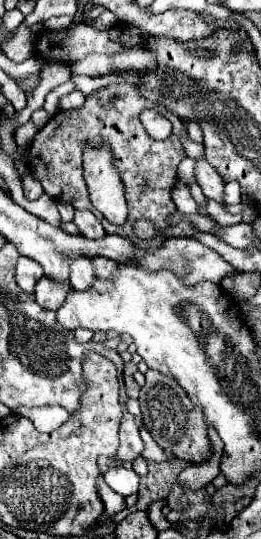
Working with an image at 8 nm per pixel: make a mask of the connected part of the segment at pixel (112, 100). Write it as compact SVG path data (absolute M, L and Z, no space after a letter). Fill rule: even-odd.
M112 83L108 87L102 87L94 91L92 95L86 97L86 103L80 109L70 109L70 111L58 111L32 139L32 145L28 147L28 163L32 177L38 179L44 187L44 193L50 195L52 199L58 199L62 203L72 205L74 209L90 209L106 229L106 233L120 235L132 241L134 247L138 249L148 249L148 247L158 247L162 245L168 237L158 237L152 241L142 241L134 235L132 223L140 217L148 217L156 223L160 231L168 229L168 215L174 213L174 203L172 203L172 187L176 183L176 167L178 163L186 157L184 147L180 143L180 135L186 129L186 125L172 115L170 111L160 111L162 115L170 117L172 123L172 135L164 141L154 141L144 125L140 123L140 113L142 109L148 109L150 103L138 95L134 85L130 83ZM88 141L92 145L100 145L104 141L112 143L114 151L114 165L122 175L122 181L126 185L126 201L128 201L128 221L124 225L114 225L108 223L108 219L92 205L88 197L88 189L82 177L82 143Z

